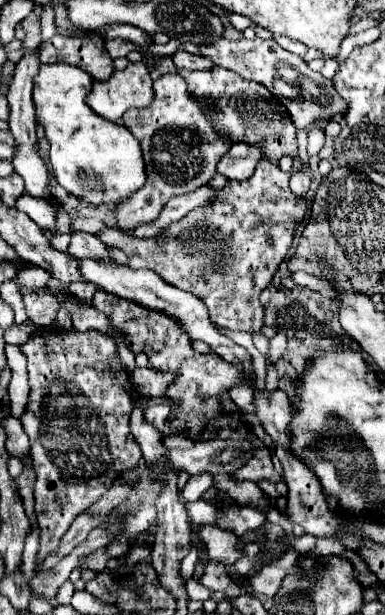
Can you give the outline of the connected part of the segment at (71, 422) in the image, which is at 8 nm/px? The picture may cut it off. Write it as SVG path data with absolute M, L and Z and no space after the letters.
M70 328L68 332L42 330L22 346L28 358L30 376L30 398L28 408L20 422L30 438L30 456L36 470L36 516L40 526L40 550L36 558L36 572L42 560L56 552L60 538L70 528L74 518L94 504L118 478L118 474L136 468L142 462L142 454L134 436L130 436L130 406L132 406L132 384L124 369L114 342L100 334L78 334Z

